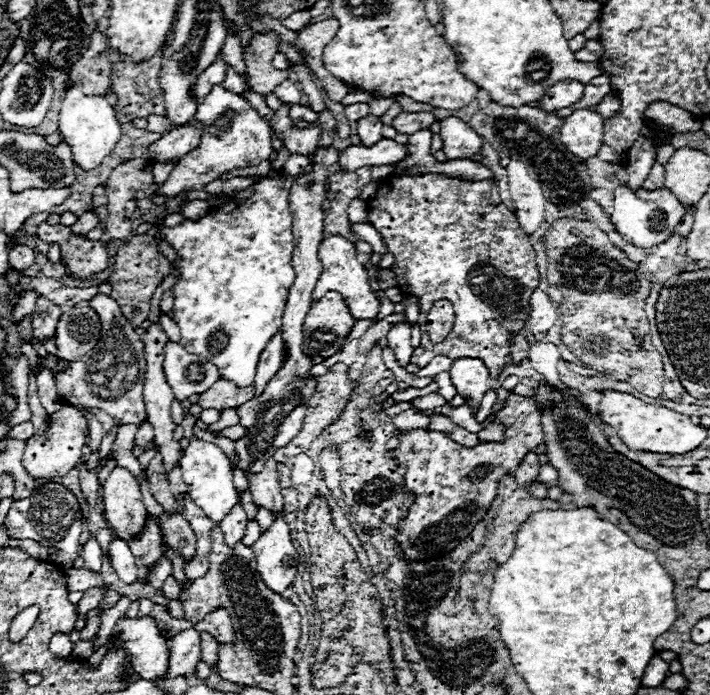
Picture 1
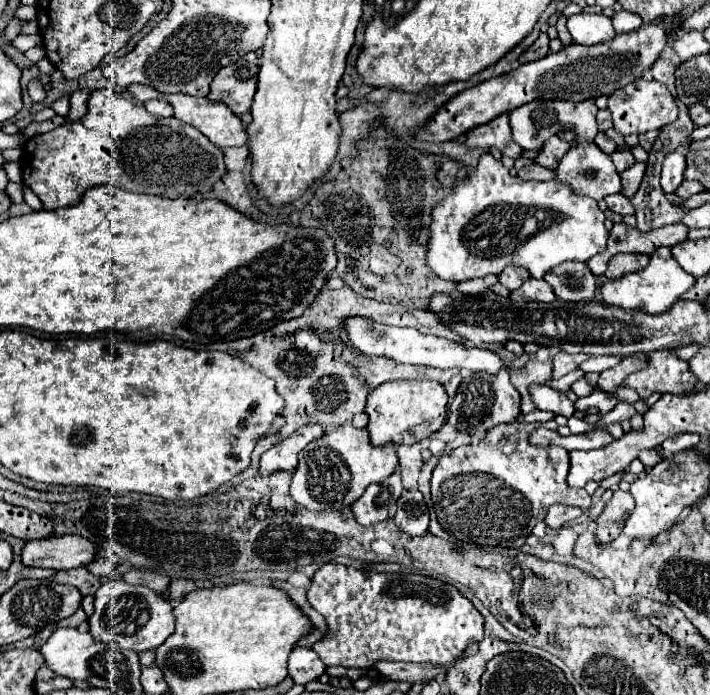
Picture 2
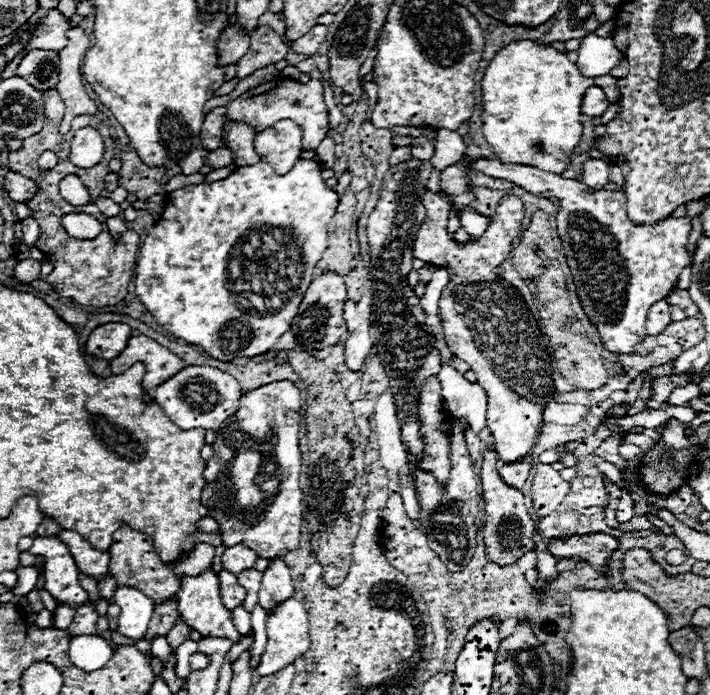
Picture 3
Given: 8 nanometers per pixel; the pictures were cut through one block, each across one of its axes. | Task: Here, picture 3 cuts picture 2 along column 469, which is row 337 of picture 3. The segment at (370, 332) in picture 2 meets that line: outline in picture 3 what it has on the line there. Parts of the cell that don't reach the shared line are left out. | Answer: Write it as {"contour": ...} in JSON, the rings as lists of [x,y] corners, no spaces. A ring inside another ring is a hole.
{"contour":[[[348,300],[344,304],[344,322],[346,322],[346,340],[344,340],[344,360],[350,370],[360,370],[366,354],[372,348],[368,334],[370,322],[356,310],[356,302]]]}

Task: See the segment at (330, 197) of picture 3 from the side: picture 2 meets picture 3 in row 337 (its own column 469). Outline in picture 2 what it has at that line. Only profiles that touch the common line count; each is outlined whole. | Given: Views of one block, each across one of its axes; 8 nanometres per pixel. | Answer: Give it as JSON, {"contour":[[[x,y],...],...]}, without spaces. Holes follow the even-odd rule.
{"contour":[[[488,152],[480,156],[478,166],[466,176],[466,180],[454,182],[452,192],[434,206],[430,218],[426,266],[430,266],[438,278],[450,282],[466,282],[488,274],[498,276],[506,266],[526,268],[532,278],[542,280],[546,272],[562,262],[588,262],[592,256],[602,254],[608,240],[608,230],[604,228],[606,216],[596,200],[574,192],[574,188],[568,188],[568,184],[562,184],[560,180],[524,182],[518,176],[510,176],[508,168]]]}

